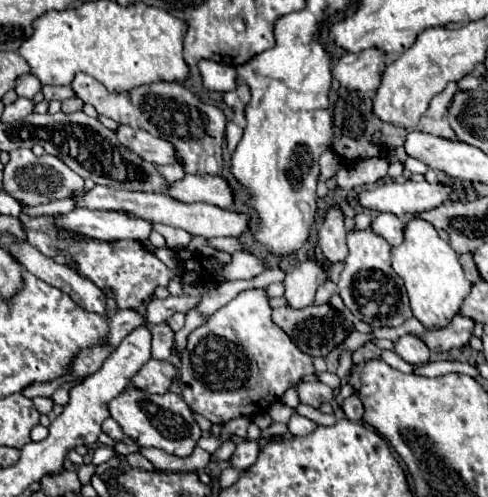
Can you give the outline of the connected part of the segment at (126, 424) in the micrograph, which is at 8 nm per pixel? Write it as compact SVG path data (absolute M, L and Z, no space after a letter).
M127 387L117 399L109 403L109 413L119 423L123 433L131 437L131 441L139 443L139 447L157 447L177 457L189 457L197 439L201 437L201 429L195 423L191 409L175 393L151 395L147 391Z

